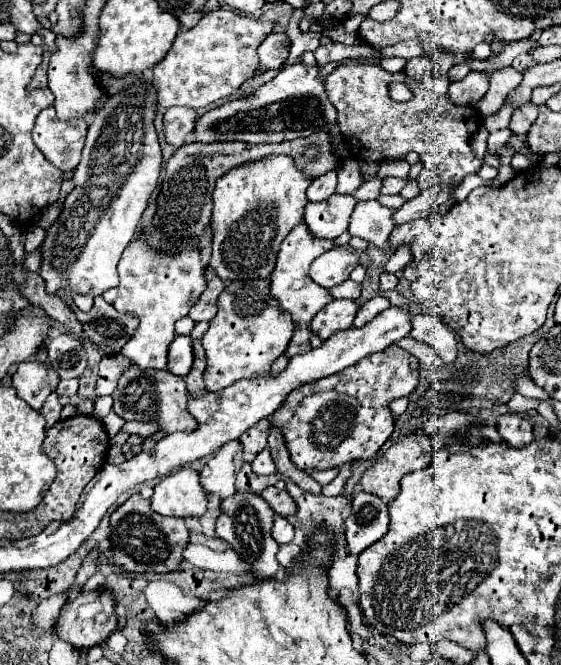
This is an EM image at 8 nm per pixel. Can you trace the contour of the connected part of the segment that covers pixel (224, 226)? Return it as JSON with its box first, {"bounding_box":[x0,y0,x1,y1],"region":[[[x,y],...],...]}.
{"bounding_box":[210,155,312,283],"region":[[[272,155],[256,163],[246,163],[216,181],[210,265],[222,281],[230,283],[238,279],[270,277],[280,243],[296,225],[302,223],[304,207],[308,203],[306,189],[310,183],[312,177],[304,177],[288,155]]]}

